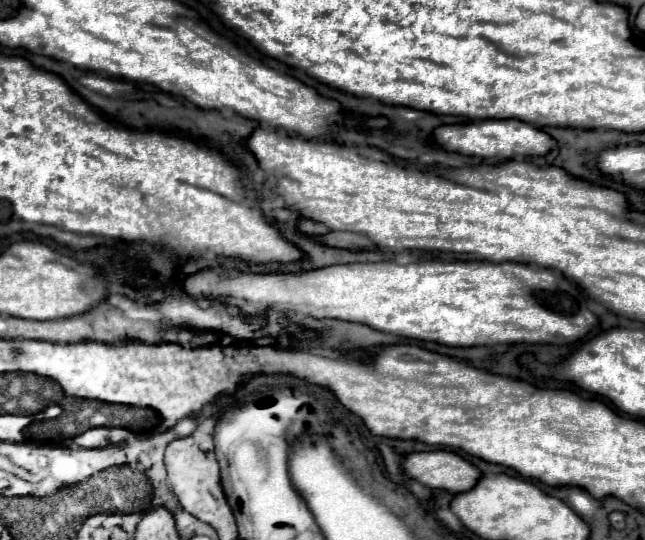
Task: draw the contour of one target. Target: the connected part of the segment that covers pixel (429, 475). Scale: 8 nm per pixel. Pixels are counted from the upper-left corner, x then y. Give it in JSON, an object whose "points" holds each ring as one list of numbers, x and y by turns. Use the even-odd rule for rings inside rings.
{"points":[[446,450,406,454,400,470,406,478,452,494,468,492,480,478,480,472,470,462]]}

